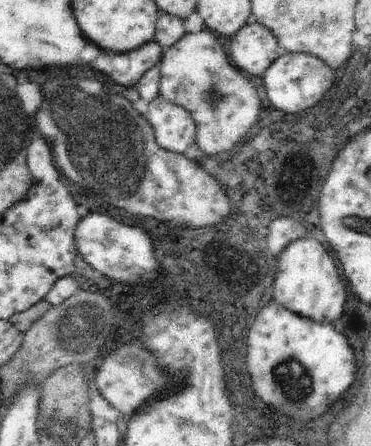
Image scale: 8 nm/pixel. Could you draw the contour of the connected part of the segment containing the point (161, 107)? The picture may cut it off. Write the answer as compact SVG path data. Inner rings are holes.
M160 95L149 104L146 118L160 148L184 154L189 146L196 143L196 123L192 115Z

